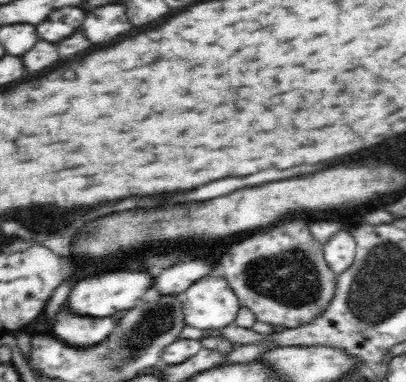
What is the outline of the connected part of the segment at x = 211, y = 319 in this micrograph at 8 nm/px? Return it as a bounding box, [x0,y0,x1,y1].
[180,273,241,330]

